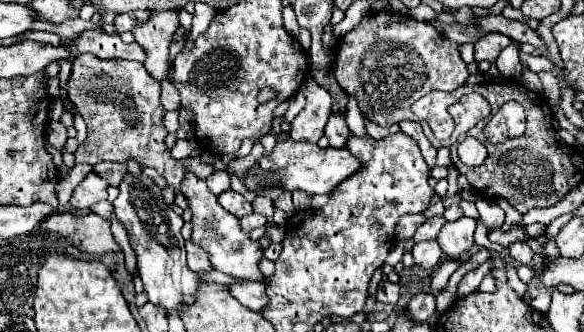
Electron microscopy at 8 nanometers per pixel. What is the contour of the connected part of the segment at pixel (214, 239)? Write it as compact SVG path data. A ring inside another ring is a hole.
M200 179L200 185L182 185L182 193L188 199L188 207L192 211L192 241L202 247L214 269L236 277L236 279L248 279L248 281L264 281L266 277L258 269L258 263L264 257L264 249L258 241L252 241L242 229L240 229L240 219L234 217L232 213L224 211L220 207L218 197L208 191L206 181Z

